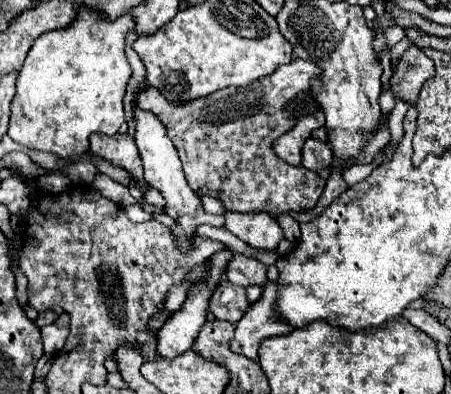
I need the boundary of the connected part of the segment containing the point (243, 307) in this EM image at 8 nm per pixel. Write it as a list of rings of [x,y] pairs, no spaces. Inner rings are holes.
[[[226,278],[220,280],[220,284],[216,284],[216,290],[210,296],[210,312],[220,318],[220,320],[228,320],[232,324],[236,324],[244,312],[248,310],[248,298],[246,298],[246,290],[230,284]]]

